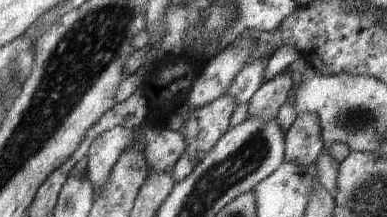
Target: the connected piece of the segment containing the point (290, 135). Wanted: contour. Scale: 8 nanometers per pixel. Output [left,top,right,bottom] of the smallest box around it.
[283,113,324,165]

